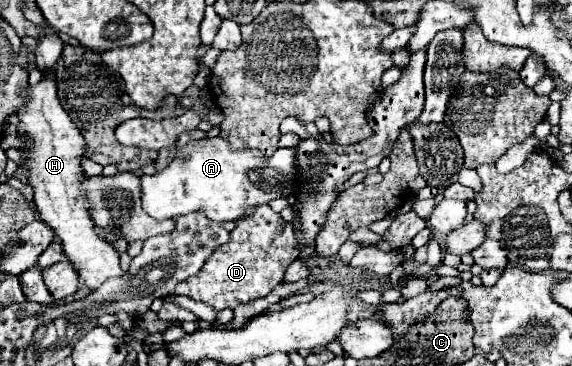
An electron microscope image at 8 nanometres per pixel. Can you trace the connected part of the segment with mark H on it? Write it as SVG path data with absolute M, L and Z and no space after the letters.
M53 72L41 78L41 82L33 88L25 88L25 96L29 98L29 104L23 106L19 114L19 134L27 134L33 142L27 148L21 148L21 152L27 158L27 164L23 166L23 172L29 178L29 184L35 192L35 206L43 222L47 222L57 238L63 244L65 256L75 266L79 280L85 288L91 292L97 290L105 280L123 276L123 270L119 266L119 252L107 242L101 240L95 234L95 224L91 222L87 202L83 196L83 190L79 186L81 178L85 176L79 158L85 154L85 142L75 126L75 122L65 114L55 88Z

